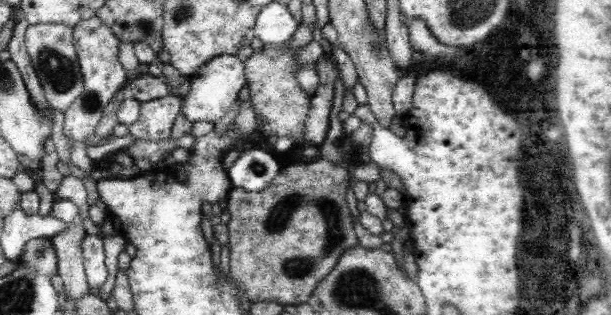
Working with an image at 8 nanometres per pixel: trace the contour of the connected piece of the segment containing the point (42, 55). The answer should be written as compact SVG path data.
M63 24L28 25L24 44L33 69L41 82L46 101L53 110L65 112L84 90L83 75L80 74L79 57L73 43L73 30Z

